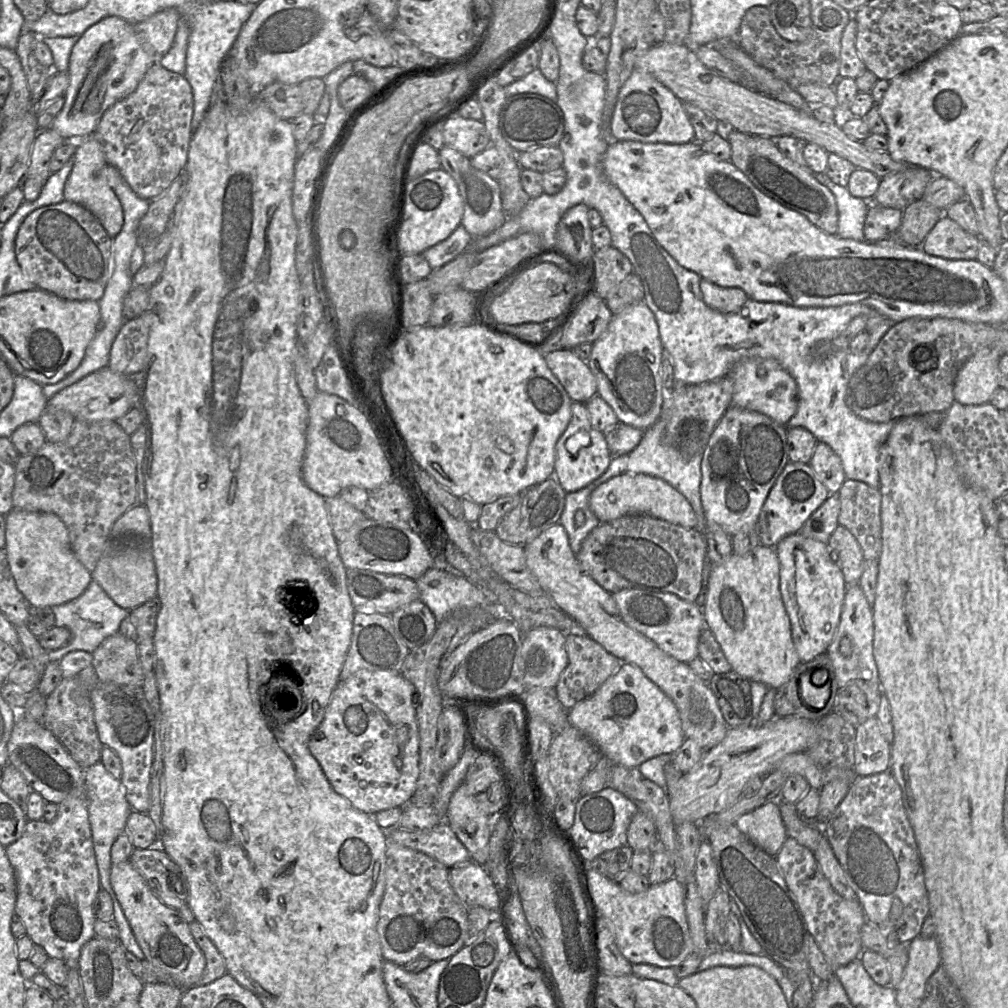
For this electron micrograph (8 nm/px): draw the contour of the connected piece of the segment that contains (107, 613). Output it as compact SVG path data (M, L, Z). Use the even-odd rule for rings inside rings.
M93 579L79 597L51 608L55 616L55 626L68 628L72 633L68 644L48 651L51 662L59 662L66 654L76 650L92 654L107 637L118 632L121 622L129 615L129 611L118 606Z

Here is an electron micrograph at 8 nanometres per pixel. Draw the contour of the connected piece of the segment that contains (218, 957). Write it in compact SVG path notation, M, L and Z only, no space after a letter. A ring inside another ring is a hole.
M194 920L191 922L189 924L189 929L206 959L205 969L196 986L206 985L227 973L226 964L224 958L211 939L206 935L203 927L198 921Z

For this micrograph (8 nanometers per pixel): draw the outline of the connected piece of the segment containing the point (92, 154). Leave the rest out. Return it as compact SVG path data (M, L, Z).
M94 135L77 141L74 165L64 186L64 200L78 203L87 208L96 216L108 235L114 238L123 226L123 209L105 176L105 167L108 163L102 146Z

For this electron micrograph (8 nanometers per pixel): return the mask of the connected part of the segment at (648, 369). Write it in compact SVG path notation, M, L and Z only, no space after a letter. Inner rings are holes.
M644 301L612 315L606 331L592 344L587 364L597 380L597 393L613 409L620 423L647 430L659 419L664 399L662 353L655 316Z

